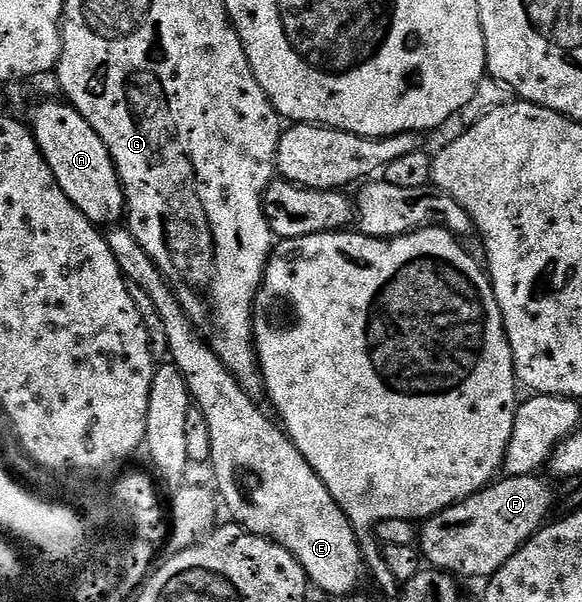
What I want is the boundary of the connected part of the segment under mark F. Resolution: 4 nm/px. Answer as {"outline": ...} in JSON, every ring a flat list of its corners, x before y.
{"outline":[[533,474,525,477,509,475,496,478,468,499,463,499,449,509,422,520,417,531,417,547,422,558,426,561,428,559,431,562,428,564,432,568,448,572,456,577,468,575,469,578,480,579,480,581,490,579,497,573,497,569,501,569,501,565,505,565,505,561,509,561,509,557,513,557,521,550,539,532,540,527,552,518,551,510,555,507,555,491,545,480,539,478,543,477]]}

